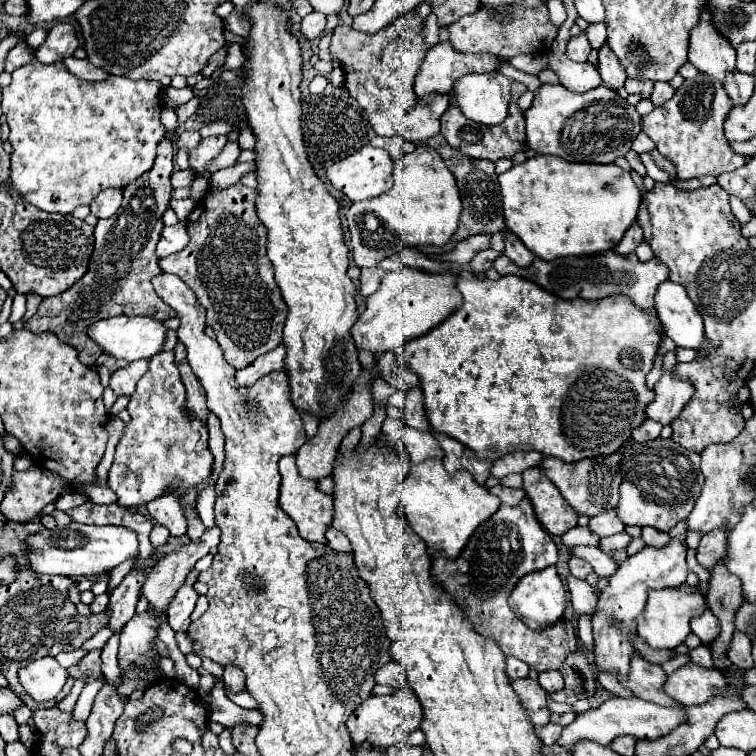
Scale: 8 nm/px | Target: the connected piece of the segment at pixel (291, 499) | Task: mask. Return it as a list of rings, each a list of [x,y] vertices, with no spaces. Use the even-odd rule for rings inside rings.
[[[288,454],[280,458],[280,474],[282,474],[282,484],[280,484],[280,508],[296,522],[300,536],[312,542],[326,542],[324,532],[328,524],[332,522],[332,496],[320,492],[318,480],[308,480],[300,476],[296,468],[296,456]]]

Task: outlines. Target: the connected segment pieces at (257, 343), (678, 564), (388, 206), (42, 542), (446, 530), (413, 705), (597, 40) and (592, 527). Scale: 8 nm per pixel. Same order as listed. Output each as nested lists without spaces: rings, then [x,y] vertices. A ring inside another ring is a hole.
[[[242,182],[224,190],[208,190],[188,216],[186,226],[190,244],[182,252],[160,260],[160,268],[182,278],[196,294],[198,302],[206,308],[206,324],[214,328],[218,336],[216,340],[224,350],[224,358],[234,368],[244,368],[264,352],[278,348],[282,344],[282,328],[286,320],[286,304],[280,296],[278,284],[274,282],[272,262],[266,256],[266,228],[256,214],[256,198],[258,192],[254,188],[246,188]]]
[[[672,538],[666,546],[654,548],[646,546],[638,554],[630,556],[618,570],[608,578],[610,584],[600,592],[596,614],[592,618],[594,624],[594,646],[596,646],[596,666],[612,672],[626,674],[630,656],[634,652],[632,636],[636,634],[634,618],[644,610],[644,600],[648,590],[652,588],[678,588],[686,582],[688,566],[686,566],[686,542]]]
[[[418,146],[416,152],[402,156],[394,164],[393,176],[396,178],[396,182],[394,182],[392,190],[388,190],[386,194],[382,194],[378,198],[372,198],[372,200],[354,202],[350,206],[350,210],[346,212],[354,262],[360,268],[362,266],[376,266],[378,262],[382,262],[388,256],[398,254],[406,246],[422,246],[422,244],[444,246],[458,230],[460,216],[462,216],[462,200],[460,200],[460,192],[456,186],[456,178],[446,168],[442,156],[434,148]]]
[[[70,522],[64,528],[38,532],[28,540],[30,568],[42,574],[62,576],[98,576],[108,574],[112,568],[126,560],[138,558],[138,534],[124,526],[92,526]]]
[[[440,458],[412,464],[402,484],[402,512],[406,522],[430,546],[430,554],[444,554],[448,560],[462,554],[476,528],[494,516],[498,508],[500,500],[476,484],[468,470],[448,472]]]
[[[400,686],[392,696],[370,696],[360,708],[348,718],[346,726],[350,730],[352,742],[356,746],[360,744],[370,744],[378,750],[388,750],[390,746],[406,740],[406,736],[414,730],[420,728],[422,722],[422,706],[412,692],[410,686]]]
[[[600,22],[600,24],[590,24],[588,30],[586,30],[586,36],[590,40],[590,44],[598,50],[602,48],[602,44],[606,44],[606,26]]]
[[[608,510],[608,512],[602,512],[596,518],[592,518],[590,524],[588,524],[588,530],[598,534],[600,538],[604,538],[604,536],[612,536],[612,534],[622,532],[624,524],[618,520],[614,510]]]

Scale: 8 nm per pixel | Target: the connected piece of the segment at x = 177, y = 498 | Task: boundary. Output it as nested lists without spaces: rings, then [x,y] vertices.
[[[164,492],[156,500],[146,504],[152,518],[156,518],[158,524],[166,526],[172,536],[182,536],[186,532],[186,514],[184,514],[184,502],[182,496],[176,492]]]

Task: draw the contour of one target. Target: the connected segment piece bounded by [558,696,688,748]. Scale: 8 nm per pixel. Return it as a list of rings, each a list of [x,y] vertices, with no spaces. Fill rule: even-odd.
[[[632,696],[632,698],[610,698],[606,700],[602,706],[598,706],[596,710],[588,710],[584,714],[578,714],[576,720],[564,728],[558,744],[564,746],[564,748],[570,748],[570,744],[574,744],[576,740],[580,738],[586,738],[586,740],[594,740],[598,744],[604,744],[608,746],[614,738],[618,736],[624,736],[624,734],[630,734],[638,740],[656,740],[660,736],[666,736],[670,734],[674,728],[678,728],[680,724],[688,722],[688,714],[686,714],[686,708],[682,704],[674,704],[674,706],[660,706],[660,704],[654,704],[654,702],[648,702],[644,698],[638,698],[638,696]]]

